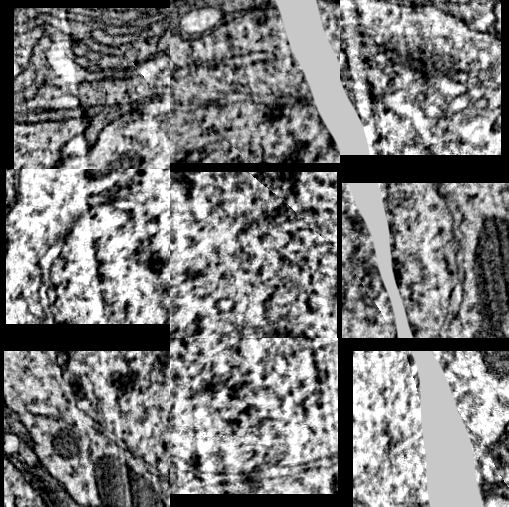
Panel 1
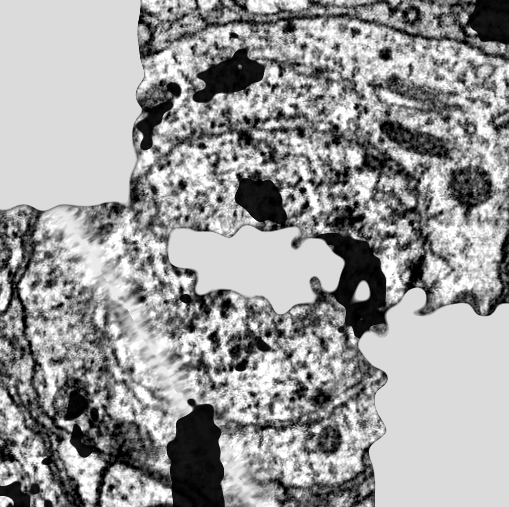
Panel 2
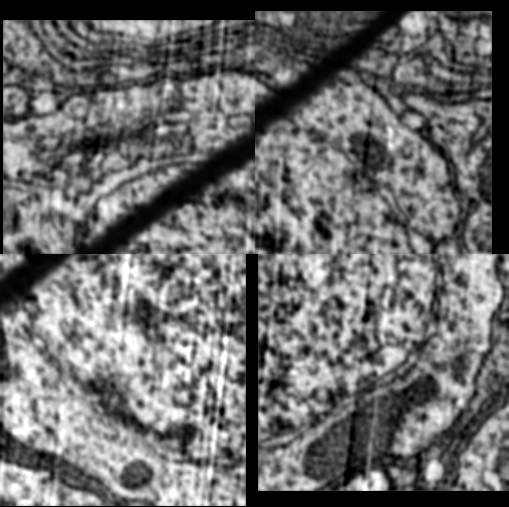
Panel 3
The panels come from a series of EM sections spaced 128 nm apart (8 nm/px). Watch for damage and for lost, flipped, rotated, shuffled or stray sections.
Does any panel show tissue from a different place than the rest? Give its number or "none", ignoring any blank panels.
none

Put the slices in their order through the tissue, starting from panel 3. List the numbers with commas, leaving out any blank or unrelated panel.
3, 1, 2

